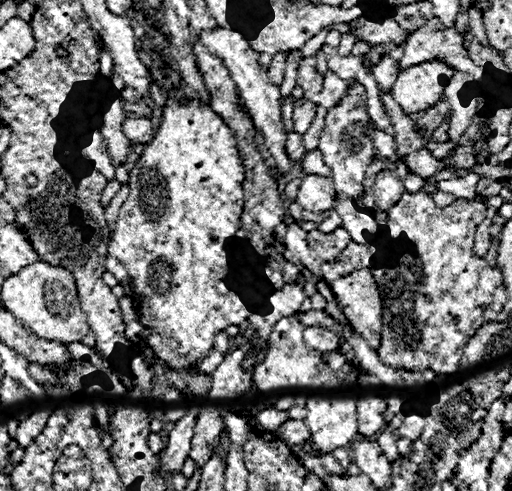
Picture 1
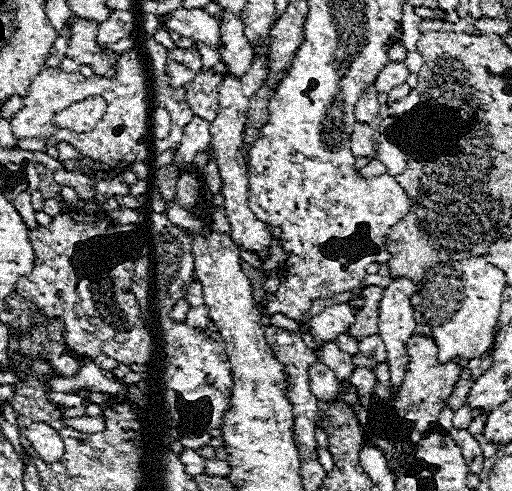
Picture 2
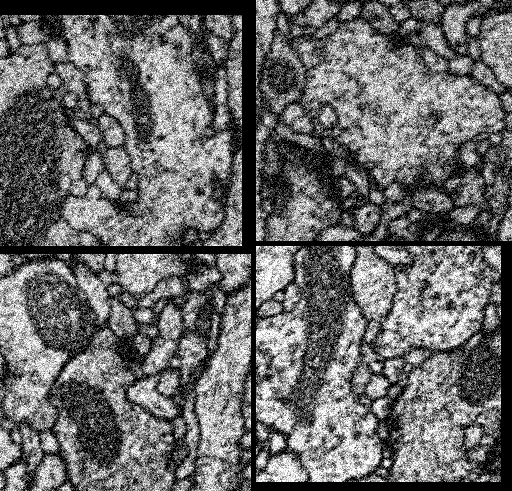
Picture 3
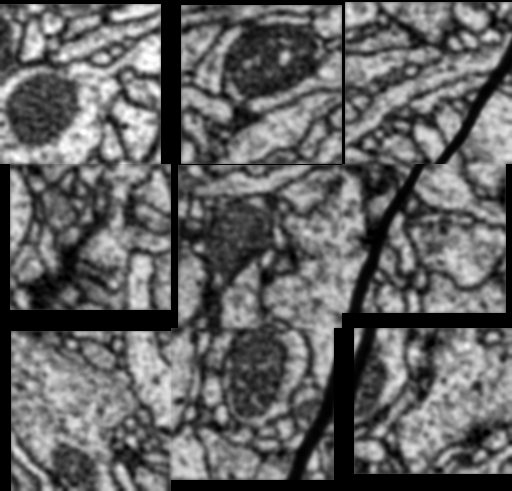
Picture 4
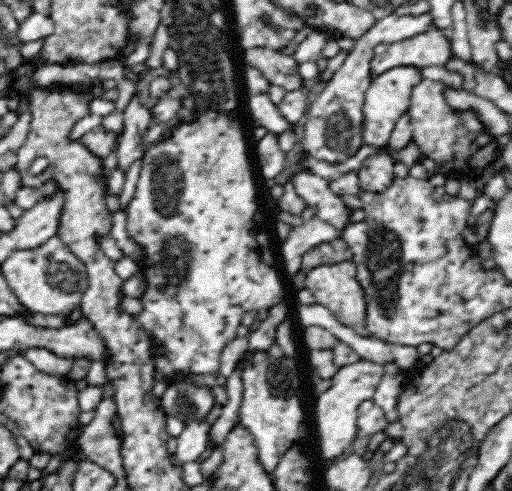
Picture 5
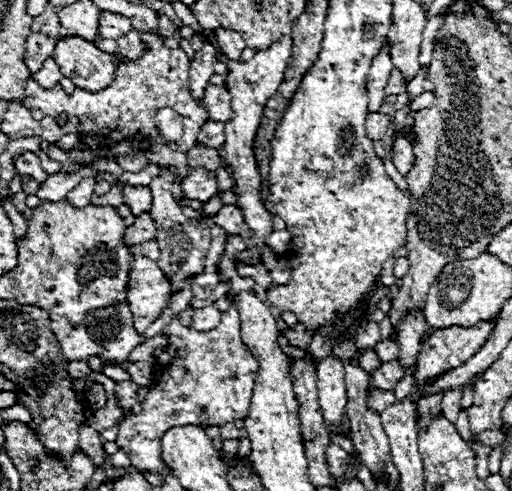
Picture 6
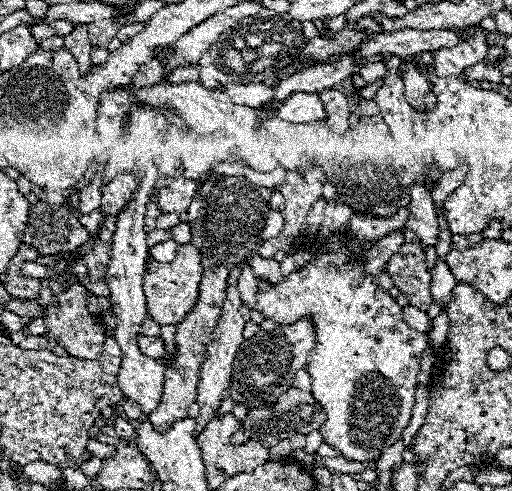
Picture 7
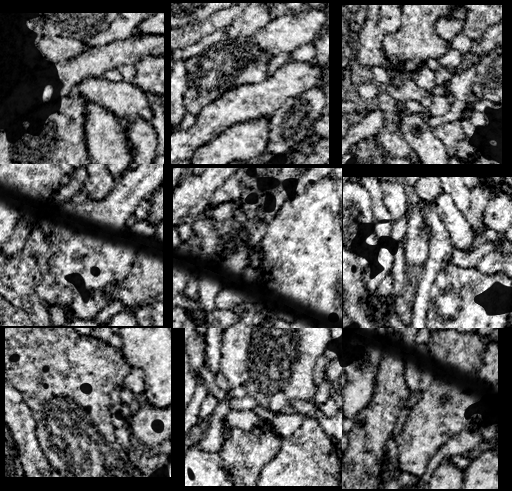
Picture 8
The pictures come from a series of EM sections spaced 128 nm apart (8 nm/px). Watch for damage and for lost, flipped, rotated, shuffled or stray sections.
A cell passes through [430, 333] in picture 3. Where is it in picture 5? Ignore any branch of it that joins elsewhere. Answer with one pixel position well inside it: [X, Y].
[424, 287]

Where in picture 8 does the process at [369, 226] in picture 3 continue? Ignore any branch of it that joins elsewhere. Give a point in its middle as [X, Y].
[99, 184]

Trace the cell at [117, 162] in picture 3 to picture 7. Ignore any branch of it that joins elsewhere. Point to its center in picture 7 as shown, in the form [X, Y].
[302, 107]

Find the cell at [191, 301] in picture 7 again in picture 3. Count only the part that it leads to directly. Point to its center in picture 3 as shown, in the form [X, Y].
[372, 283]

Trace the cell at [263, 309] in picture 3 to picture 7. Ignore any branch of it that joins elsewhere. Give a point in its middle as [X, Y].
[154, 348]

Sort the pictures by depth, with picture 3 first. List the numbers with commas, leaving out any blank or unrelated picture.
3, 2, 6, 1, 5, 8, 4, 7

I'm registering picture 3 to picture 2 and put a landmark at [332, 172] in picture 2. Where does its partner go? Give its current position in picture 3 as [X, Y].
[147, 184]

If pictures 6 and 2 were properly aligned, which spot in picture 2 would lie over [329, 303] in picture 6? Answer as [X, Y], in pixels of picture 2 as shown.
[311, 305]

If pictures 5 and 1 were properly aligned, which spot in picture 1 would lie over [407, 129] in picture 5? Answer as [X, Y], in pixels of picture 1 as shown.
[419, 136]

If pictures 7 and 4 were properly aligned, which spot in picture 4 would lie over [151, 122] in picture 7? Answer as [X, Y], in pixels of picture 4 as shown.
[155, 126]

